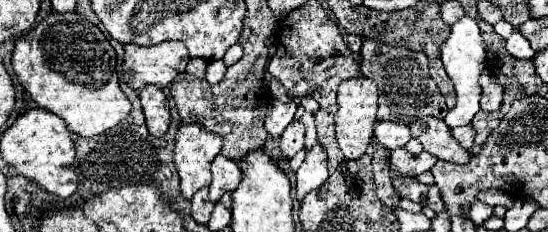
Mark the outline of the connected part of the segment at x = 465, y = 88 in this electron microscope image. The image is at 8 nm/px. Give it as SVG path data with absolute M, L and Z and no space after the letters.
M463 17L451 27L449 39L441 45L441 61L445 65L447 75L451 77L453 85L455 85L455 93L457 93L457 105L447 113L447 117L443 121L451 129L459 127L459 125L469 125L471 119L475 117L475 113L481 109L479 107L479 99L481 99L479 75L485 69L485 43L483 43L483 37L481 37L481 31L479 31L475 19Z

